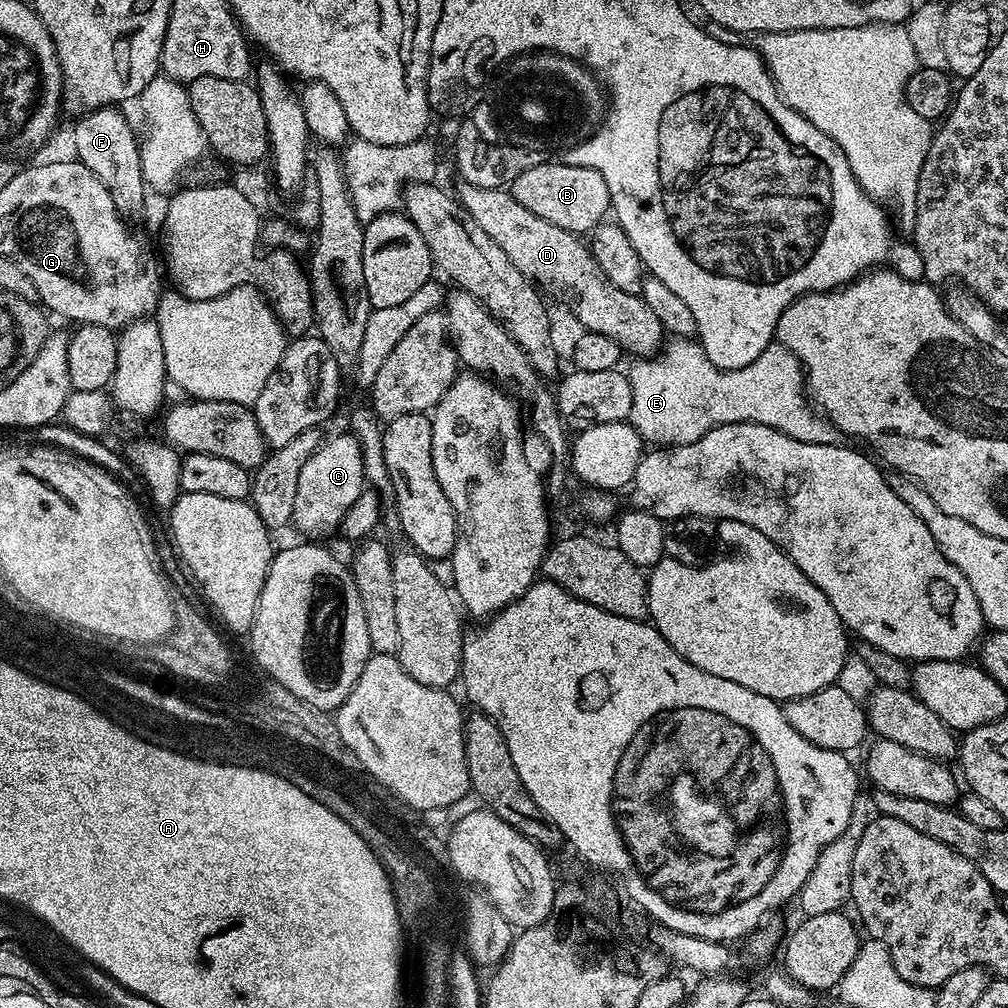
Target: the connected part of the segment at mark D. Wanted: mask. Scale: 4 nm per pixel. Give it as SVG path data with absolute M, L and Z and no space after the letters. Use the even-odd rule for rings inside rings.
M461 183L459 187L458 199L474 218L474 222L478 222L478 226L482 226L482 230L486 230L486 234L490 234L490 238L494 238L494 242L498 242L502 250L506 250L510 262L514 262L514 266L518 266L518 270L522 270L522 274L526 274L528 280L543 289L549 297L552 295L554 299L568 304L569 310L576 315L577 322L581 324L581 329L610 338L625 353L633 352L633 357L636 358L651 358L661 351L666 333L654 310L646 306L643 296L614 286L614 282L606 278L606 274L592 256L591 247L585 241L583 244L580 241L583 239L577 233L562 230L546 222L546 218L538 218L538 214L530 214L530 210L526 210L526 206L522 206L522 202L515 200L511 191L504 188L479 188L466 183Z

